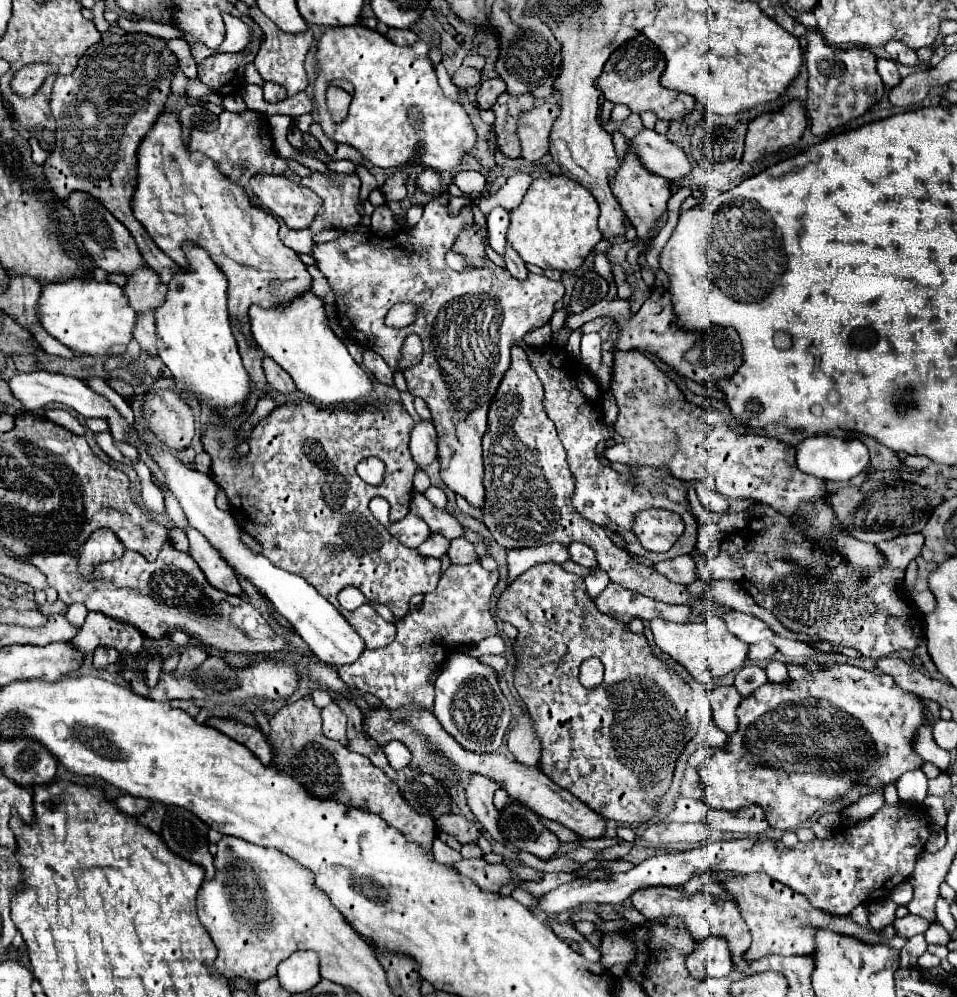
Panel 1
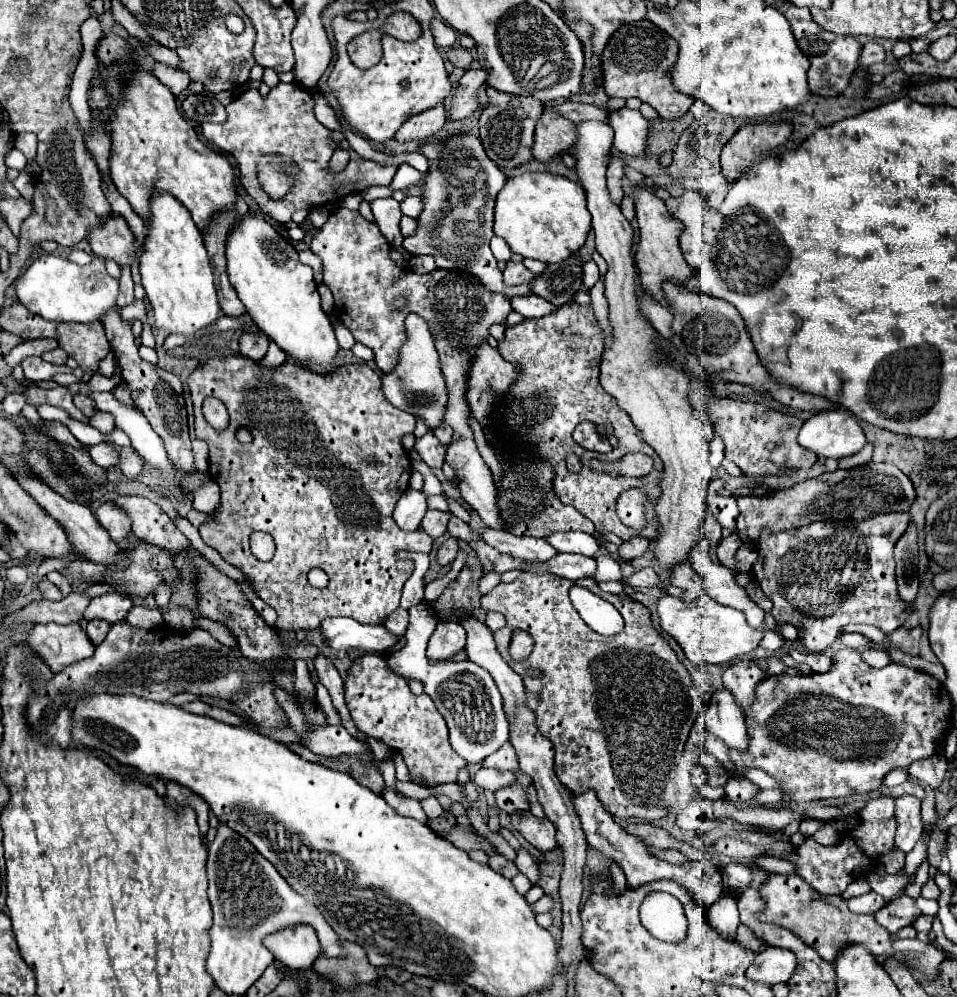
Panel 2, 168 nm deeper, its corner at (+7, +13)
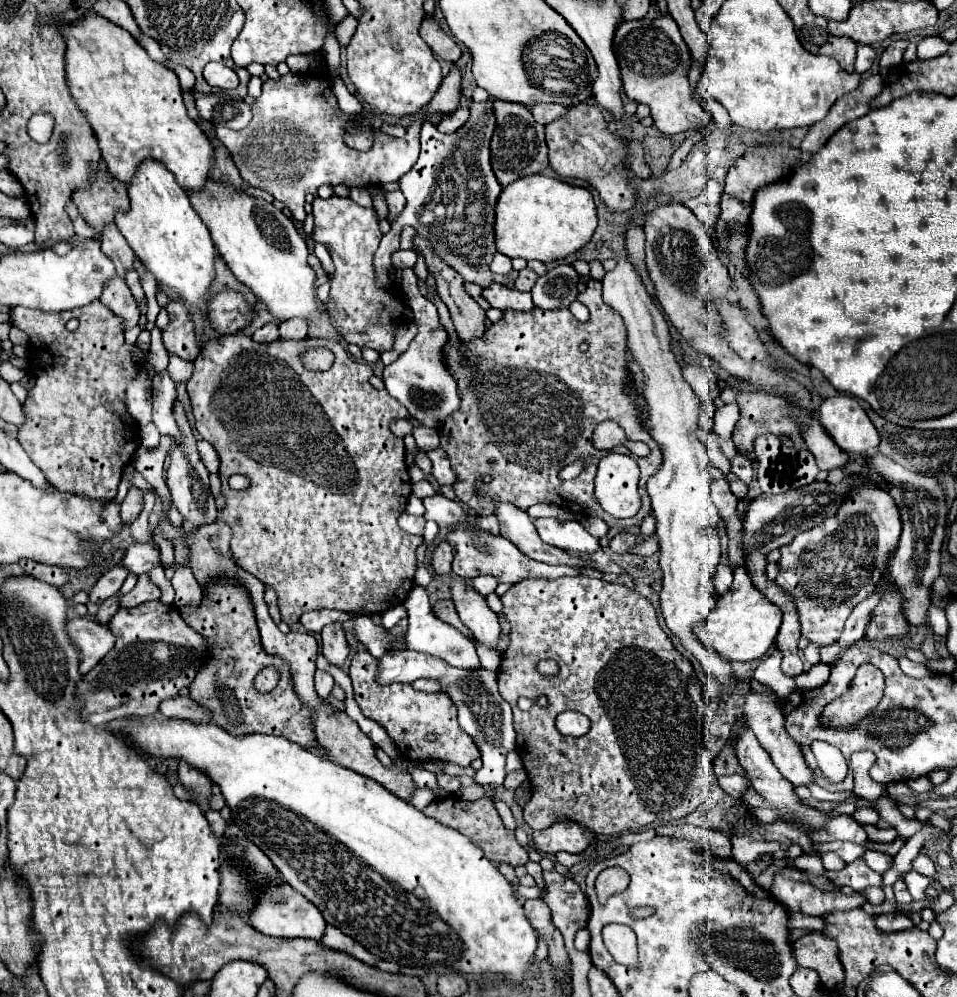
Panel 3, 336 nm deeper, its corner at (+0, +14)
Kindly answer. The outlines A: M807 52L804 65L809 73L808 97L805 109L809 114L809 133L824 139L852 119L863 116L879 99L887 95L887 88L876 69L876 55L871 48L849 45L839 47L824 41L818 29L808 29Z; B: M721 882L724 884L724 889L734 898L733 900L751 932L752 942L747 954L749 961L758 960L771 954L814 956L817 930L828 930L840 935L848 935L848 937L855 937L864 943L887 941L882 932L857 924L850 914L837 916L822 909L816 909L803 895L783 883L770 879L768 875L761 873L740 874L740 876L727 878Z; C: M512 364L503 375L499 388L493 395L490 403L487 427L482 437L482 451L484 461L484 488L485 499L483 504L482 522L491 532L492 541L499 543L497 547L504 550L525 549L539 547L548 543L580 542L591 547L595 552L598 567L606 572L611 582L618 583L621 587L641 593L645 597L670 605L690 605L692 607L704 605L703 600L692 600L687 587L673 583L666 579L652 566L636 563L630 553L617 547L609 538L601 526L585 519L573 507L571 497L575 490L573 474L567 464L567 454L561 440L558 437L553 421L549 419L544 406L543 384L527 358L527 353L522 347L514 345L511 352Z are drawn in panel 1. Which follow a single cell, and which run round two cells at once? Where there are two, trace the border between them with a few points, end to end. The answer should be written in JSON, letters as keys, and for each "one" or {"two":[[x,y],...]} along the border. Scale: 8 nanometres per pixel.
{"A":"one","B":"one","C":"one"}

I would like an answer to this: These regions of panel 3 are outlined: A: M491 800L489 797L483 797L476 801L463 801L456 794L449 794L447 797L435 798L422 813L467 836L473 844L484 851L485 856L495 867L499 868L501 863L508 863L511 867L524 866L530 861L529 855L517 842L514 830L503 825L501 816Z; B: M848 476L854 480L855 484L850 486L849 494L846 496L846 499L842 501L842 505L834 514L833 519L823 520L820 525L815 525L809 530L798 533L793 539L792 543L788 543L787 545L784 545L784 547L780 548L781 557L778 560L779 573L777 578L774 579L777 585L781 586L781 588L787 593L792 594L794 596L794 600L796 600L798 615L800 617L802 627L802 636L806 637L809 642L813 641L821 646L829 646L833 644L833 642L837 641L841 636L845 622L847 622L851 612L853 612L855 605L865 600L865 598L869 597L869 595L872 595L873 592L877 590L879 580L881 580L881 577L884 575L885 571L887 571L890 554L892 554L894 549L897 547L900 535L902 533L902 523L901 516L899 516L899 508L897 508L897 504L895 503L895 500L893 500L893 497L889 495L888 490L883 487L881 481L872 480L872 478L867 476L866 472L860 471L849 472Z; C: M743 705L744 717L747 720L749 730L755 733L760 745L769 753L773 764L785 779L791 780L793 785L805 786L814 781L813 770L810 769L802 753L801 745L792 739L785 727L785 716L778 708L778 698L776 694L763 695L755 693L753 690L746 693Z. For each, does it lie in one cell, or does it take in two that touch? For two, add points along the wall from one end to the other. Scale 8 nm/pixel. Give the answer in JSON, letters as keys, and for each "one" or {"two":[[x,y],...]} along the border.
{"A":"one","B":"one","C":"one"}

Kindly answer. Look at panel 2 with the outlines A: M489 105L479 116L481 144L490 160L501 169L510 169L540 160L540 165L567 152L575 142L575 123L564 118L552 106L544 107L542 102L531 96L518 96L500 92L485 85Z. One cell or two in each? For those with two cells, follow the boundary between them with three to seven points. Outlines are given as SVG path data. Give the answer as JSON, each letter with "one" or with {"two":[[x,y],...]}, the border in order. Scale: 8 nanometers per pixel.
{"A":{"two":[[544,107],[535,123],[533,141],[530,146],[530,153],[534,161]]}}

